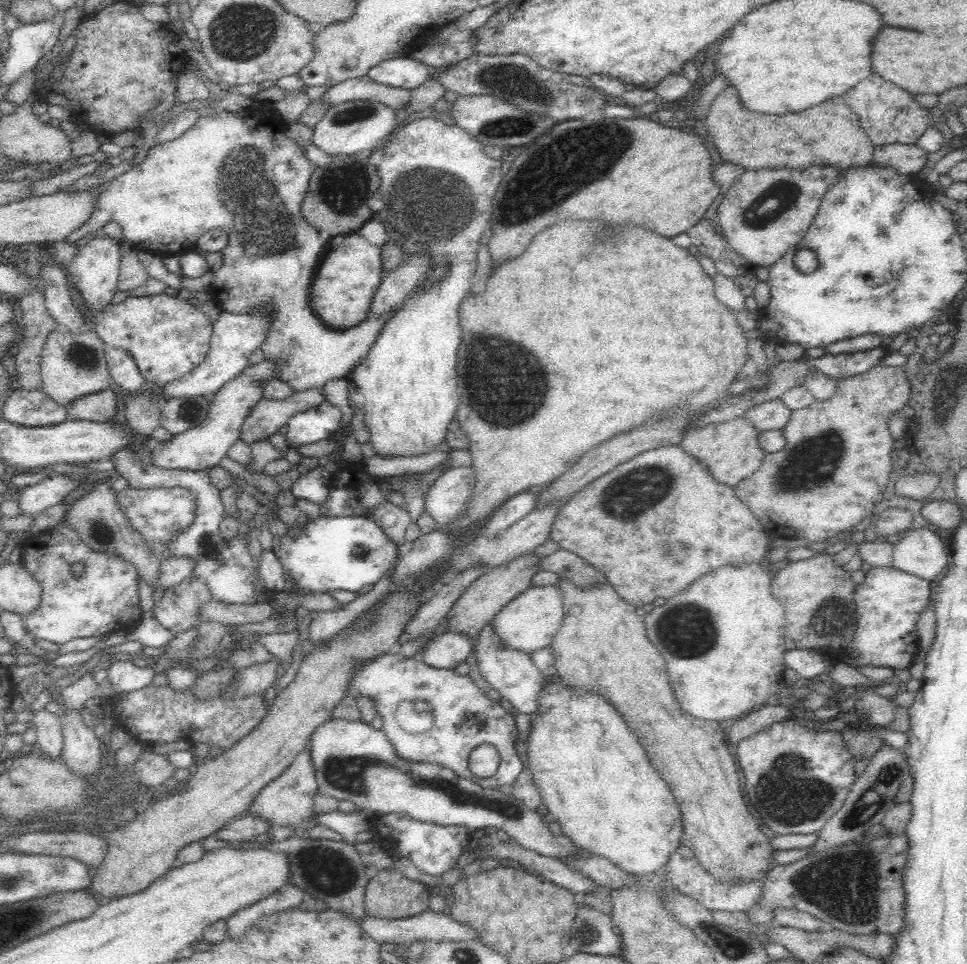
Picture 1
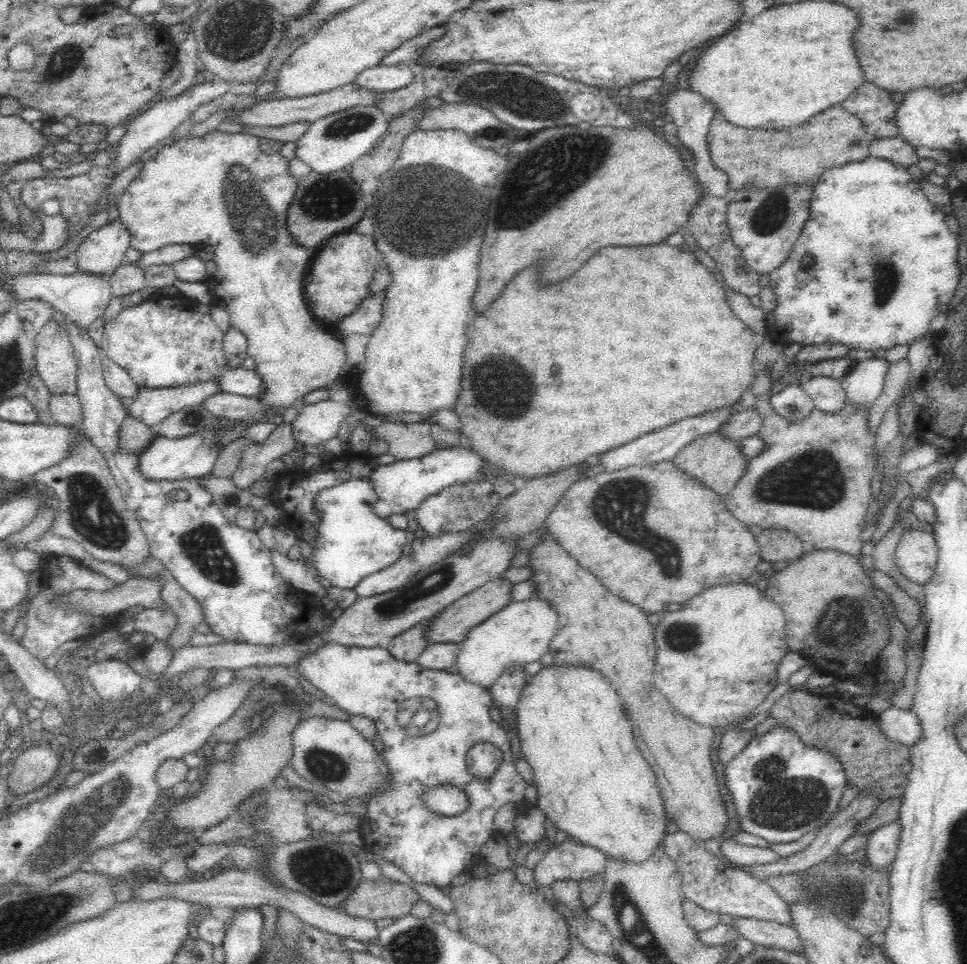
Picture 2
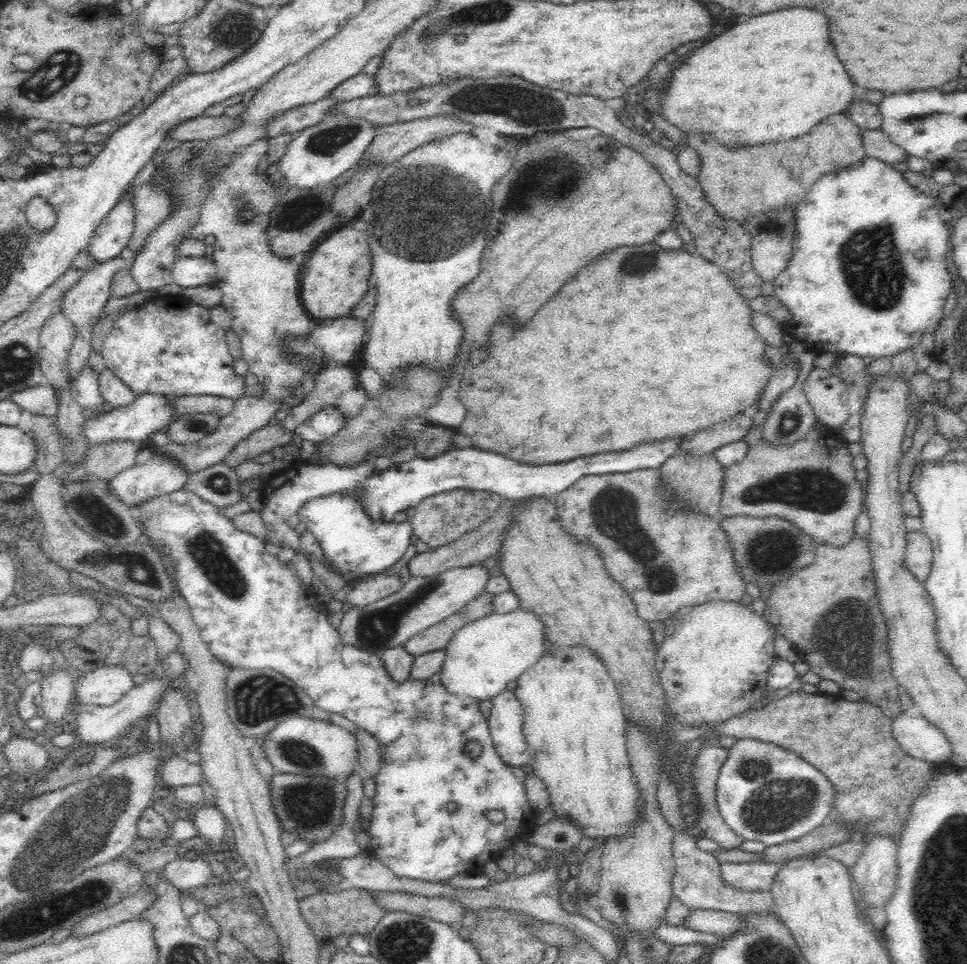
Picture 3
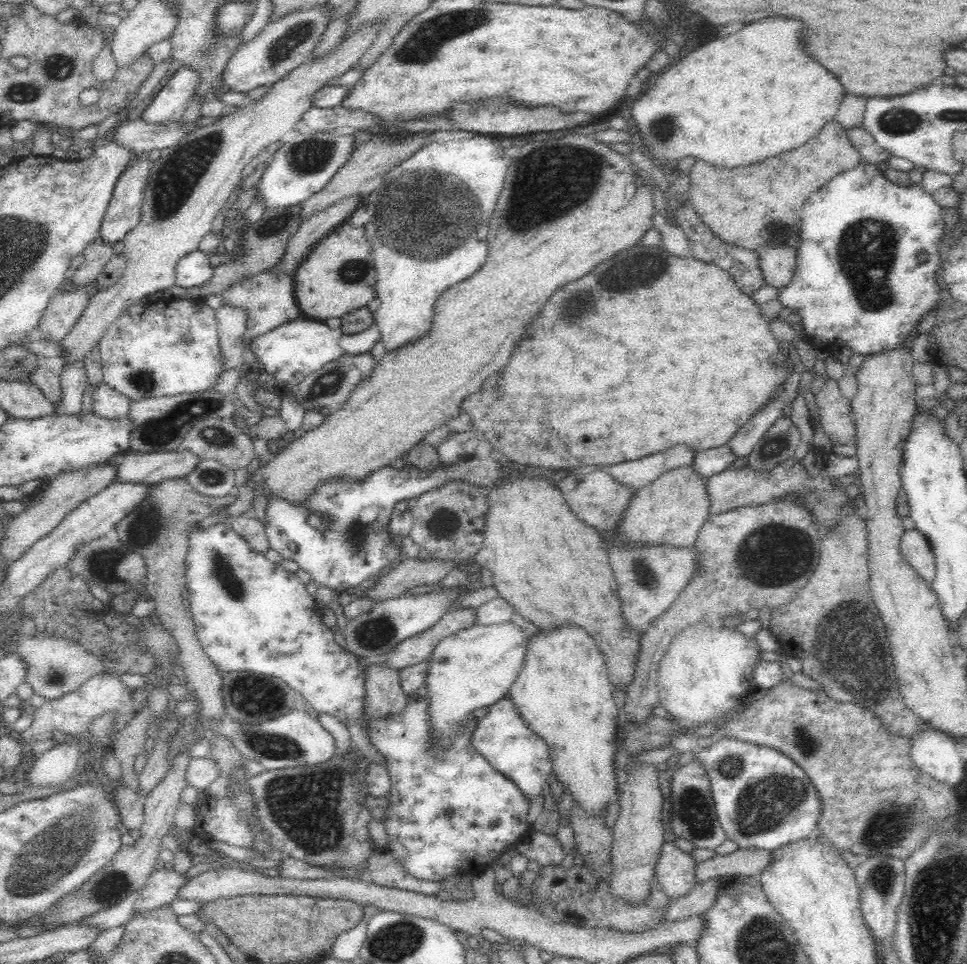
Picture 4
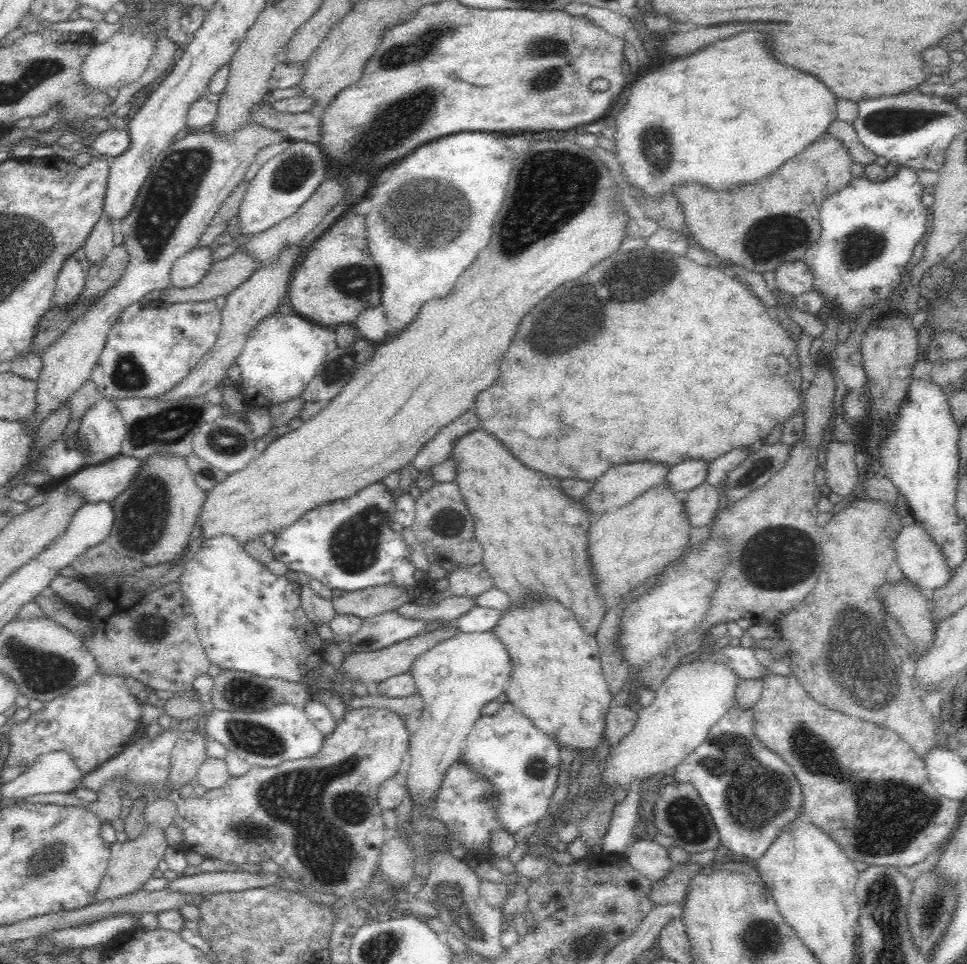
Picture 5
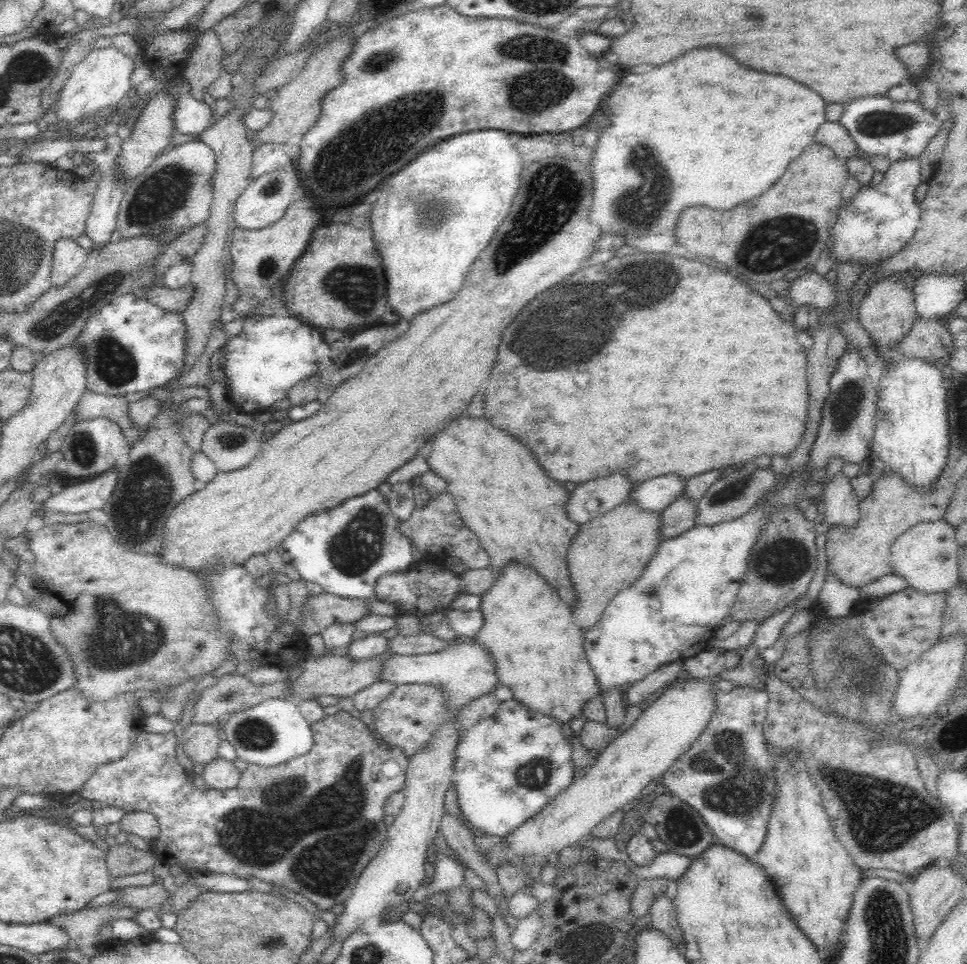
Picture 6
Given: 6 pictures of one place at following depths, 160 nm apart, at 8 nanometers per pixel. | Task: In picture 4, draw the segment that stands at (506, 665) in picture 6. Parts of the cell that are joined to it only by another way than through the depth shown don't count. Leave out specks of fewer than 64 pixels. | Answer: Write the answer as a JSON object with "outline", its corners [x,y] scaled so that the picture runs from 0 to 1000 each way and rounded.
{"outline":[[[585,646],[578,652],[550,660],[541,686],[525,723],[546,754],[567,773],[571,804],[581,813],[583,821],[592,825],[596,834],[600,834],[609,846],[618,849],[620,842],[627,842],[631,830],[635,828],[638,812],[634,794],[639,778],[639,733],[633,723],[633,710],[624,679],[604,651]]]}

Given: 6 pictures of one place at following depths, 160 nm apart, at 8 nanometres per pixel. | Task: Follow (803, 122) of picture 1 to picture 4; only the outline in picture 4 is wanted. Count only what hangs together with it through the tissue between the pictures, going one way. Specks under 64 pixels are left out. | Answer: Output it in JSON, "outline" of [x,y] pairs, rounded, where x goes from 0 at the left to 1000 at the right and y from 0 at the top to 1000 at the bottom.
{"outline":[[[860,124],[848,134],[844,141],[840,141],[825,154],[800,162],[788,170],[740,174],[727,166],[719,166],[713,180],[714,195],[710,201],[720,222],[724,223],[724,228],[731,232],[745,249],[784,262],[790,253],[813,253],[819,243],[827,243],[827,218],[831,214],[829,210],[836,207],[838,199],[844,199],[844,195],[852,193],[868,179],[885,174],[889,168],[889,159],[881,151],[876,135],[865,124]]]}

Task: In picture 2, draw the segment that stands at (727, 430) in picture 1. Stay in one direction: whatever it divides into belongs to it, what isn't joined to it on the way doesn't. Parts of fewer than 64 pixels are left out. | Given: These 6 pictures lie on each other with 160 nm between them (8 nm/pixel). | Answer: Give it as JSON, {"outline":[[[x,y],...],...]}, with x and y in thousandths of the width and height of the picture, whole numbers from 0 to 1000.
{"outline":[[[744,448],[722,452],[700,469],[696,479],[701,487],[723,498],[748,517],[774,488],[774,476],[765,469],[764,457],[752,454]]]}

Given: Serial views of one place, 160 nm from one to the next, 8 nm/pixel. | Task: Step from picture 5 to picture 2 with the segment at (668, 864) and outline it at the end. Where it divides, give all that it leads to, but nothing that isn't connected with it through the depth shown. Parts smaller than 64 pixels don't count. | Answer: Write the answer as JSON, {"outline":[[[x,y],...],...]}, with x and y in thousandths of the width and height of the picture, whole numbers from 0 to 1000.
{"outline":[[[697,863],[687,869],[687,881],[691,889],[699,895],[699,899],[704,908],[704,925],[708,933],[719,936],[722,940],[740,946],[749,950],[783,952],[786,954],[800,955],[805,959],[817,960],[818,950],[816,947],[816,938],[807,930],[796,917],[791,913],[784,913],[782,910],[759,900],[747,899],[739,894],[739,891],[732,882],[728,882],[723,873],[717,871],[707,863]]]}

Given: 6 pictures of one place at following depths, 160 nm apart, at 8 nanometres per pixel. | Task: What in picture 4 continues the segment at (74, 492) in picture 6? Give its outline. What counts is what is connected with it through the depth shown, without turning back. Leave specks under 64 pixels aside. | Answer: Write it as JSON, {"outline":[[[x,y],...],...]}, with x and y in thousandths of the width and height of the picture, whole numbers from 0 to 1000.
{"outline":[[[195,467],[172,469],[129,469],[123,472],[118,501],[161,502],[180,496],[192,496],[207,479]]]}

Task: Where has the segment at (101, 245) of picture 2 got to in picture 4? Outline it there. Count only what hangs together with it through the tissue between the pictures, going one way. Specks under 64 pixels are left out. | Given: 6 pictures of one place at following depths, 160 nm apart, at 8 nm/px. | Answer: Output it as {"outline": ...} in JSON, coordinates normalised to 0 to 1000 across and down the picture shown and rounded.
{"outline":[[[145,160],[124,179],[104,230],[105,250],[117,254],[143,232],[156,172],[152,161]]]}

